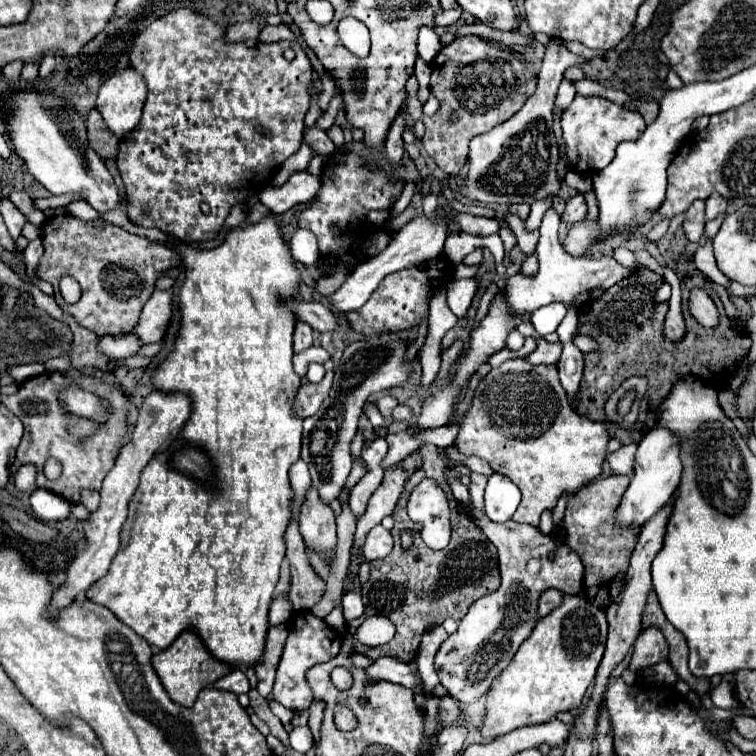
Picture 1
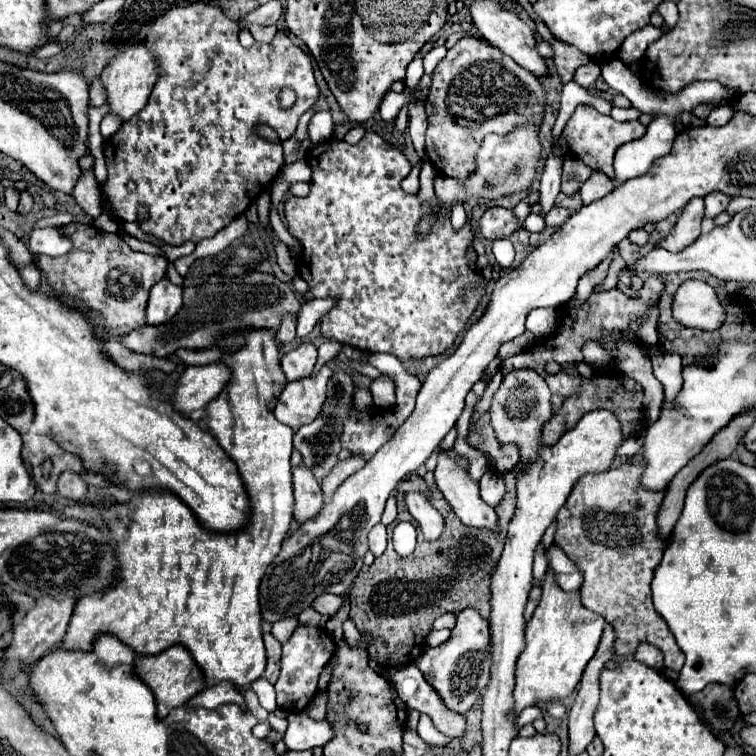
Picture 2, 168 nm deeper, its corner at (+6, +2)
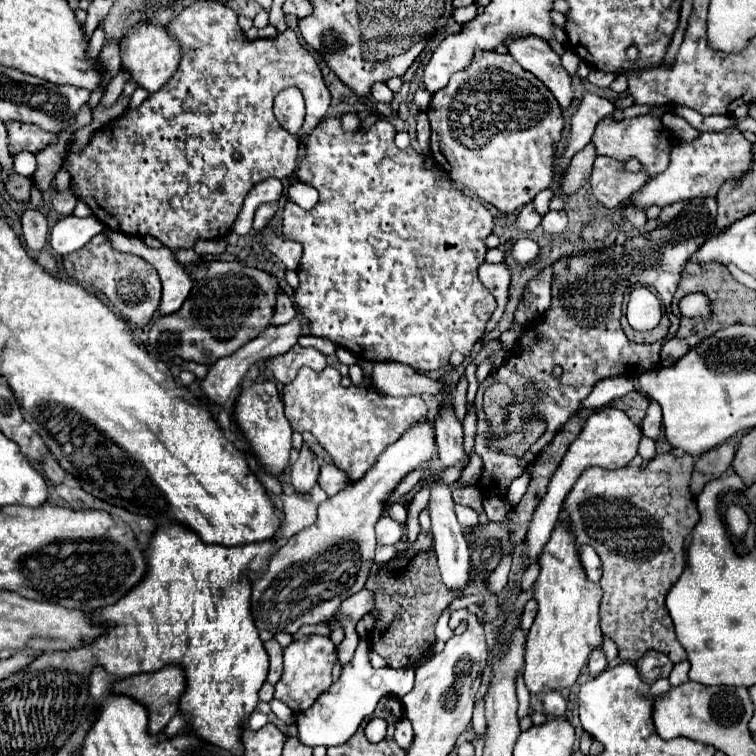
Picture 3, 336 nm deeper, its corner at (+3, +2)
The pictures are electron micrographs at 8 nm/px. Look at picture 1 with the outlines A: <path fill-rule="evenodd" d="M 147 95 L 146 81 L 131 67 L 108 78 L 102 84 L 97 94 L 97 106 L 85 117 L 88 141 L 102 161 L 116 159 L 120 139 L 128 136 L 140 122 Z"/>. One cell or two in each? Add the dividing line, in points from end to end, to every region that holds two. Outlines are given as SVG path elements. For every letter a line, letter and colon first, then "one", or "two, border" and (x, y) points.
A: two, border (94, 107), (97, 109), (106, 128), (119, 139)

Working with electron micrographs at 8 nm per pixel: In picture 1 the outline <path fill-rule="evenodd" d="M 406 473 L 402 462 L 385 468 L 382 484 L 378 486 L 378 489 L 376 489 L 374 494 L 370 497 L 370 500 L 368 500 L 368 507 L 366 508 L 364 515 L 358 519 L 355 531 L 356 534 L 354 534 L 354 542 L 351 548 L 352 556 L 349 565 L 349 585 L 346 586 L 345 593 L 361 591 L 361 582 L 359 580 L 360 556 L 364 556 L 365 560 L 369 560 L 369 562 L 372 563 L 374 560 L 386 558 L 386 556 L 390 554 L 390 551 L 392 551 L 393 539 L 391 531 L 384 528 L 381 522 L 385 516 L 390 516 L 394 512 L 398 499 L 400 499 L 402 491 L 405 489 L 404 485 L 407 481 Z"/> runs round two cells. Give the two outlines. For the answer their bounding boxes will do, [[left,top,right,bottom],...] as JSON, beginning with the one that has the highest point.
[[345,462,407,592],[363,524,393,563]]

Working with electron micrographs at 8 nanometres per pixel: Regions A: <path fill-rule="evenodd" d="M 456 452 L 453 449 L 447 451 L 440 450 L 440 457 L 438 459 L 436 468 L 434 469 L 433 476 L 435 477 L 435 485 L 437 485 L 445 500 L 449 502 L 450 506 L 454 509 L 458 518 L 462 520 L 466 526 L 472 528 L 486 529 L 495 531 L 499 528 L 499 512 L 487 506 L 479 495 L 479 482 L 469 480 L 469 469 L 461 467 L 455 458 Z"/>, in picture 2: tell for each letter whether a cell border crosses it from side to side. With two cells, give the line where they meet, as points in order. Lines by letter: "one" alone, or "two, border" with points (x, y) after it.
A: one

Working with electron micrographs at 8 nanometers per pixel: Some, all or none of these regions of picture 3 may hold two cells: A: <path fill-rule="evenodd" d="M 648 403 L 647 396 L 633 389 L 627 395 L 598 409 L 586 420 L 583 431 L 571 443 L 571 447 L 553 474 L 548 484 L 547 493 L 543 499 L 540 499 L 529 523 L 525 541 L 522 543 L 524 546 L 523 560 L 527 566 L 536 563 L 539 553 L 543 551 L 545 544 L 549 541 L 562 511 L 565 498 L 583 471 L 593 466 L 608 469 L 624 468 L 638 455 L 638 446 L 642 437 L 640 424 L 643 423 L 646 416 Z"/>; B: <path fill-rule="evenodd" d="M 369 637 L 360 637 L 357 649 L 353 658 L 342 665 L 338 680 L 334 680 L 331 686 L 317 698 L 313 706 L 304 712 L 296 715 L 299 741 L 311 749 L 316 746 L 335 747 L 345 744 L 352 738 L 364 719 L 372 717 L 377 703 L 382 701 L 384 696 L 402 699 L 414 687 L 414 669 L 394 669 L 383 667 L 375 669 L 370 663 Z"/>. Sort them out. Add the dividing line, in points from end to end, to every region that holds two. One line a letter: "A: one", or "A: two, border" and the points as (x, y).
A: two, border (607, 406), (621, 409), (639, 424)
B: one

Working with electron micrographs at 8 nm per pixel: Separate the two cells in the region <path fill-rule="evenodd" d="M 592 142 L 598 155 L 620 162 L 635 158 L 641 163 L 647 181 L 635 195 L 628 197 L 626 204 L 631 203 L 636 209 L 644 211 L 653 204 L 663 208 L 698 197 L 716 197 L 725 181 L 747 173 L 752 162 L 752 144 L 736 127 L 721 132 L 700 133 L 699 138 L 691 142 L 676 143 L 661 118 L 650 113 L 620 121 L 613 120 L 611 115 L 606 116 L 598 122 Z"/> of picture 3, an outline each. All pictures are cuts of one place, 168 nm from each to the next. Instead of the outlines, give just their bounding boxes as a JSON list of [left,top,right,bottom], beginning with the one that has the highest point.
[[592,113,676,181],[626,127,752,211]]

